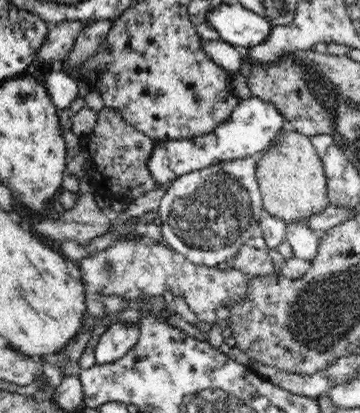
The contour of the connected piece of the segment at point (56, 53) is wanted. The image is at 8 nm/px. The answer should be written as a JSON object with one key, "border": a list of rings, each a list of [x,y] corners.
{"border":[[[63,21],[62,24],[50,26],[45,42],[40,46],[37,60],[47,64],[65,61],[86,25],[81,21]]]}

